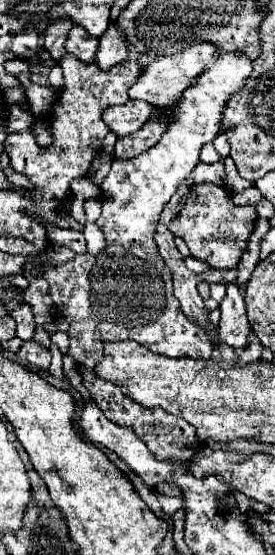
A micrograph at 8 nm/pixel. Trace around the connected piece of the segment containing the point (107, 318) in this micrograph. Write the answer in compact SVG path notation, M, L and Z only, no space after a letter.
M222 52L214 62L214 68L204 70L182 94L172 108L172 120L160 142L130 160L112 160L112 170L102 182L102 214L98 226L106 236L106 252L96 256L80 254L70 262L58 264L44 272L50 284L50 296L54 300L54 320L58 330L70 336L68 354L78 362L82 384L104 412L108 420L120 426L134 428L136 436L144 440L156 458L174 458L190 462L200 450L200 442L194 436L194 426L186 420L166 414L162 408L144 408L126 398L118 386L98 386L100 378L92 372L100 362L102 342L112 340L136 340L156 354L168 354L172 358L190 356L196 360L208 360L212 352L212 340L206 330L200 330L192 318L182 314L178 298L172 292L170 270L158 254L154 242L154 230L160 220L160 212L178 186L198 164L200 148L212 142L220 132L222 112L226 102L244 88L252 72L252 60L236 52Z

